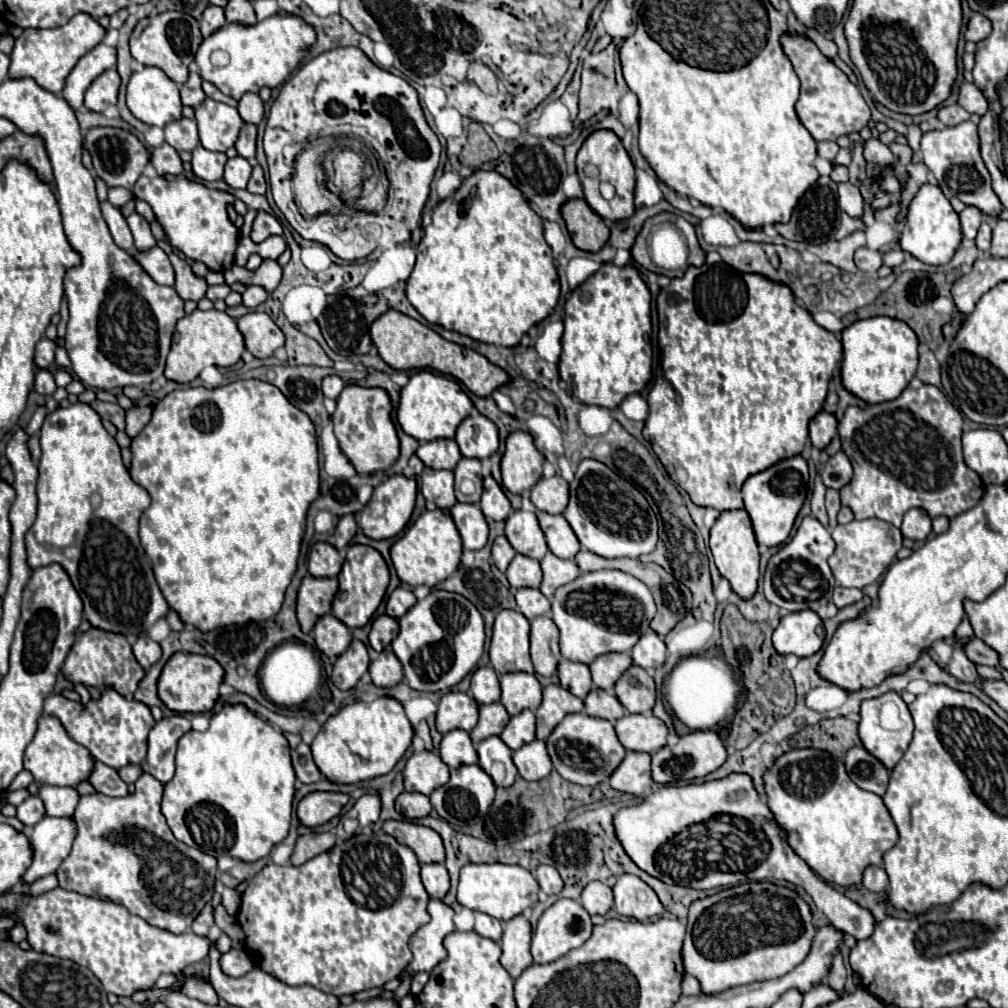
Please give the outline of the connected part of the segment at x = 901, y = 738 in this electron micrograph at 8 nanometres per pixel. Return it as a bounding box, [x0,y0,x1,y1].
[859,693,913,771]

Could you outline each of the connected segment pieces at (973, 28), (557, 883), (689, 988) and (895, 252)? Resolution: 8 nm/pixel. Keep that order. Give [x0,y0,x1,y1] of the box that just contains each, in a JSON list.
[[965,13,991,41],[535,865,563,895],[683,973,701,995],[883,249,903,269]]

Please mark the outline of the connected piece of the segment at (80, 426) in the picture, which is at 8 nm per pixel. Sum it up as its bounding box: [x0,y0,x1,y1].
[25,403,169,637]

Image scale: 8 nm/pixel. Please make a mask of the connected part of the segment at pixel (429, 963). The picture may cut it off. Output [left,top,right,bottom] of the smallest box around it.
[403,899,453,975]

